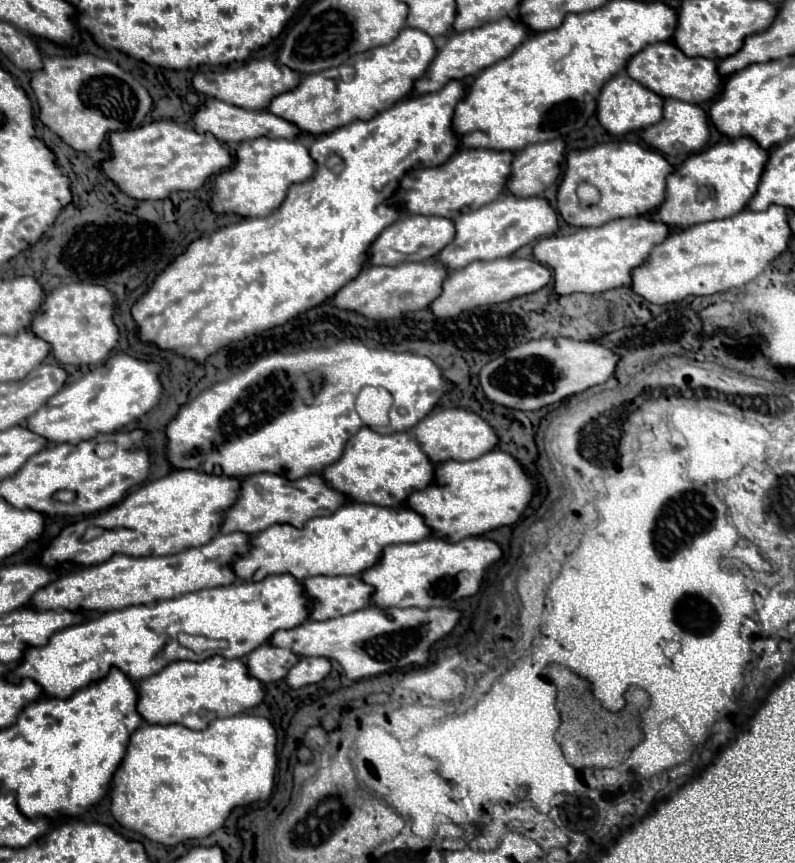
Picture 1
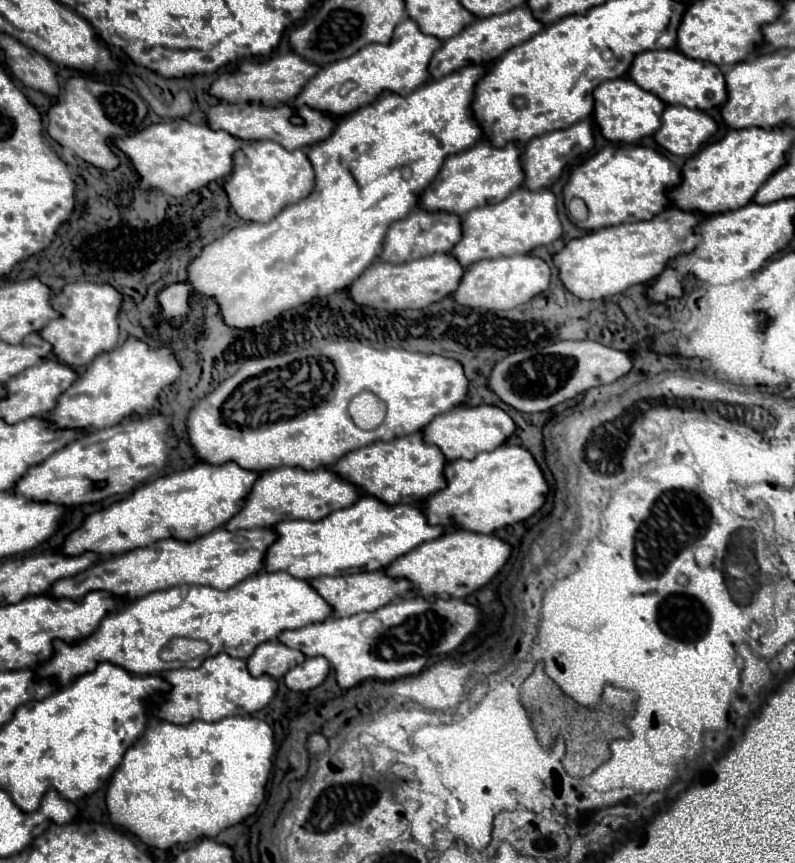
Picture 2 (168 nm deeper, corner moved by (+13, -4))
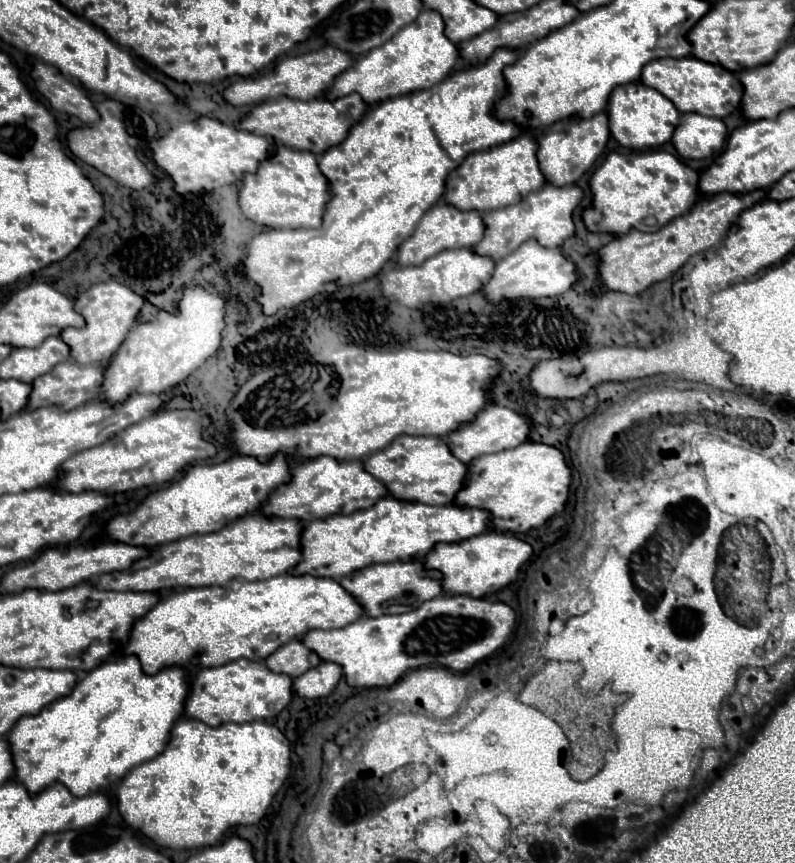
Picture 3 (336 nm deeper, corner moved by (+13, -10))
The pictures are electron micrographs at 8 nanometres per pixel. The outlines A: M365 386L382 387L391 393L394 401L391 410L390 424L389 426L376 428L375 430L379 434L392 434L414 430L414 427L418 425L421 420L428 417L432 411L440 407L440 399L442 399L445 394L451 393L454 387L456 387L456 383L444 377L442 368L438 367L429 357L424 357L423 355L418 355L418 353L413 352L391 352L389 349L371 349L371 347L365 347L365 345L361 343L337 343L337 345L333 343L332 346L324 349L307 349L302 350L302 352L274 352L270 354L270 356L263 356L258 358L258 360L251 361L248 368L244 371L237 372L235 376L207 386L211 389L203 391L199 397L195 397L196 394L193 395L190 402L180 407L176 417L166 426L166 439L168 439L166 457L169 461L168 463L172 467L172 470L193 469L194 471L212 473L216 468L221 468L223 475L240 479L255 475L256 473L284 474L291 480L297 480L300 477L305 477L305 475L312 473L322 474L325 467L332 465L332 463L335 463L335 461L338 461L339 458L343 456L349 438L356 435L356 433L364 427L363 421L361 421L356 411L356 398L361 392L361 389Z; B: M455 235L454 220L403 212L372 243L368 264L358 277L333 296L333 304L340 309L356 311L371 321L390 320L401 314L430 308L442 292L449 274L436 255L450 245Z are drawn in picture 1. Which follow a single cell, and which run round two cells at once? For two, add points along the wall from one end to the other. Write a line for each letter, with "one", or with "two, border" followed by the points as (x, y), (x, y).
A: one
B: two, border (435, 258), (419, 261), (406, 260), (392, 265), (368, 264)

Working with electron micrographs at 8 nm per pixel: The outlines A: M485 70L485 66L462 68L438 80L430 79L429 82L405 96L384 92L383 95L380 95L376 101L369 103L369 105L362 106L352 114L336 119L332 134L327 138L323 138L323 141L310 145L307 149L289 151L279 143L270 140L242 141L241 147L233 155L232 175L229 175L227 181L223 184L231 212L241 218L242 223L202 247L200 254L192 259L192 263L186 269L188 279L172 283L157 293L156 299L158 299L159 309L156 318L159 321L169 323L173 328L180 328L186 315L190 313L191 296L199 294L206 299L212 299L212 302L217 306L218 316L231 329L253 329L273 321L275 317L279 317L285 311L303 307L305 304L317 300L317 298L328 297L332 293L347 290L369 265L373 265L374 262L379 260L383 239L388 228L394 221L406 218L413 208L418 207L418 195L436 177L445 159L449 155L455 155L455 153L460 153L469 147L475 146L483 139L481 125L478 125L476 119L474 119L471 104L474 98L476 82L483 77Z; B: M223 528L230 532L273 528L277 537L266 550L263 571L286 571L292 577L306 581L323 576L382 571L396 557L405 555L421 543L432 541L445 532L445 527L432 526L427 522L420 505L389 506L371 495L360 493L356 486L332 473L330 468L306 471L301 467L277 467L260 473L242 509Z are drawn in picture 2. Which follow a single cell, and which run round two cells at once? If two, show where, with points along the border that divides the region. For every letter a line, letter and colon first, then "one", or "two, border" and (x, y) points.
A: two, border (305, 149), (314, 173), (311, 190), (297, 201), (286, 204), (266, 222), (242, 221)
B: two, border (360, 493), (351, 504), (317, 520), (280, 520), (273, 528)

